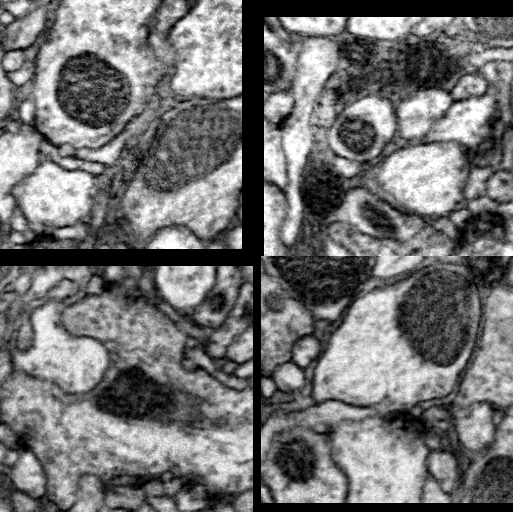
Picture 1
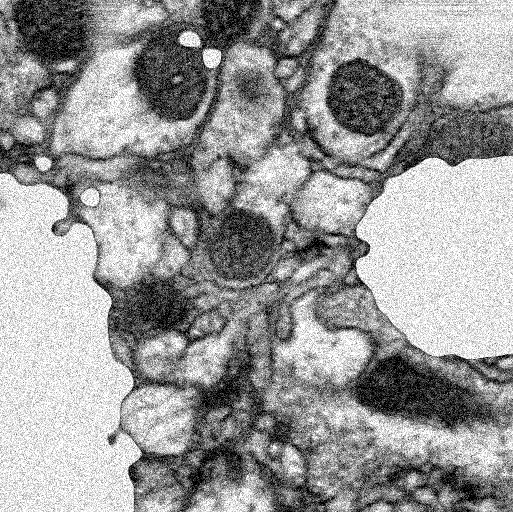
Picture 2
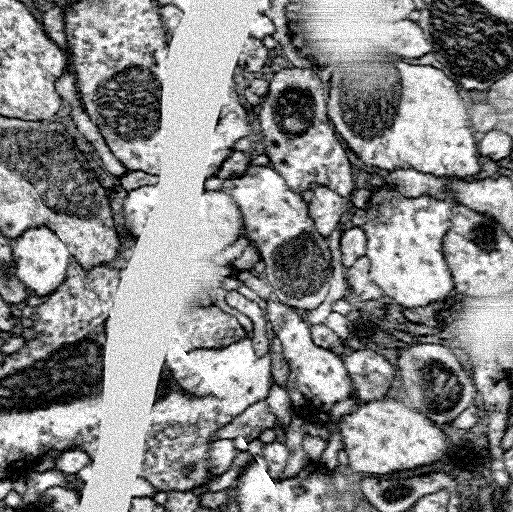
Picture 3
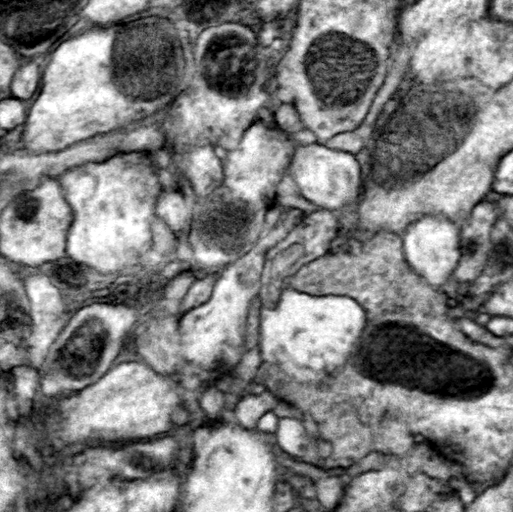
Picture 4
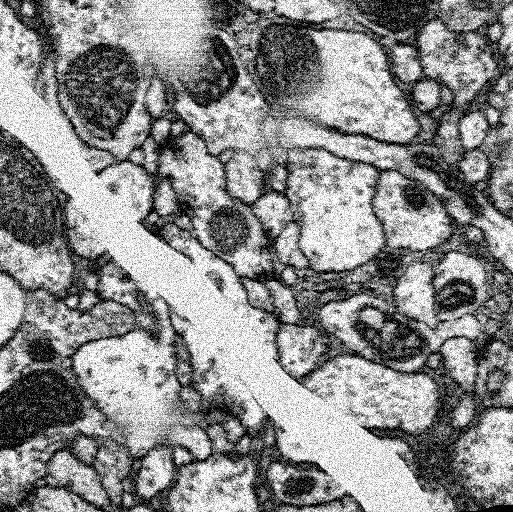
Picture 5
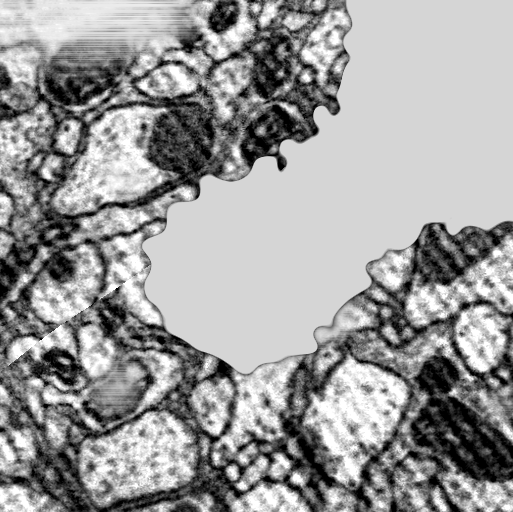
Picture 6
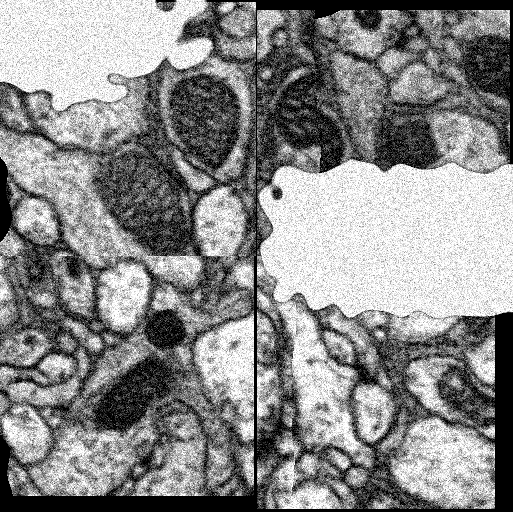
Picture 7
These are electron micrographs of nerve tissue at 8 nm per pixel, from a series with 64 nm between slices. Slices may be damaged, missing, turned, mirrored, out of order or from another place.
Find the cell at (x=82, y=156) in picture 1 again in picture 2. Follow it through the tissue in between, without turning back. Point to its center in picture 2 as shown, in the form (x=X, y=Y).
(x=382, y=162)

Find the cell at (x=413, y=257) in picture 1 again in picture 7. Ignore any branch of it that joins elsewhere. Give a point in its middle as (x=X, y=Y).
(x=416, y=85)

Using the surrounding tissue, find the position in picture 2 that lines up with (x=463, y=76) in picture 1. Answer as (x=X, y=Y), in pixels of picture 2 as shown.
(x=199, y=316)

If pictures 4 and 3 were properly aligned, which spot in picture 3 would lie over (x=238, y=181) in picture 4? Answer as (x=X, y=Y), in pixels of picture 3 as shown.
(x=289, y=227)

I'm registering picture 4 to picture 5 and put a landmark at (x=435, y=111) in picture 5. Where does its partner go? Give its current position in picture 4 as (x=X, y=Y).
(x=1, y=129)

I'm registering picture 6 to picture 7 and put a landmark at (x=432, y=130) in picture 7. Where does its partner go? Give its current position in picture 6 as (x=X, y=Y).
(x=153, y=129)

